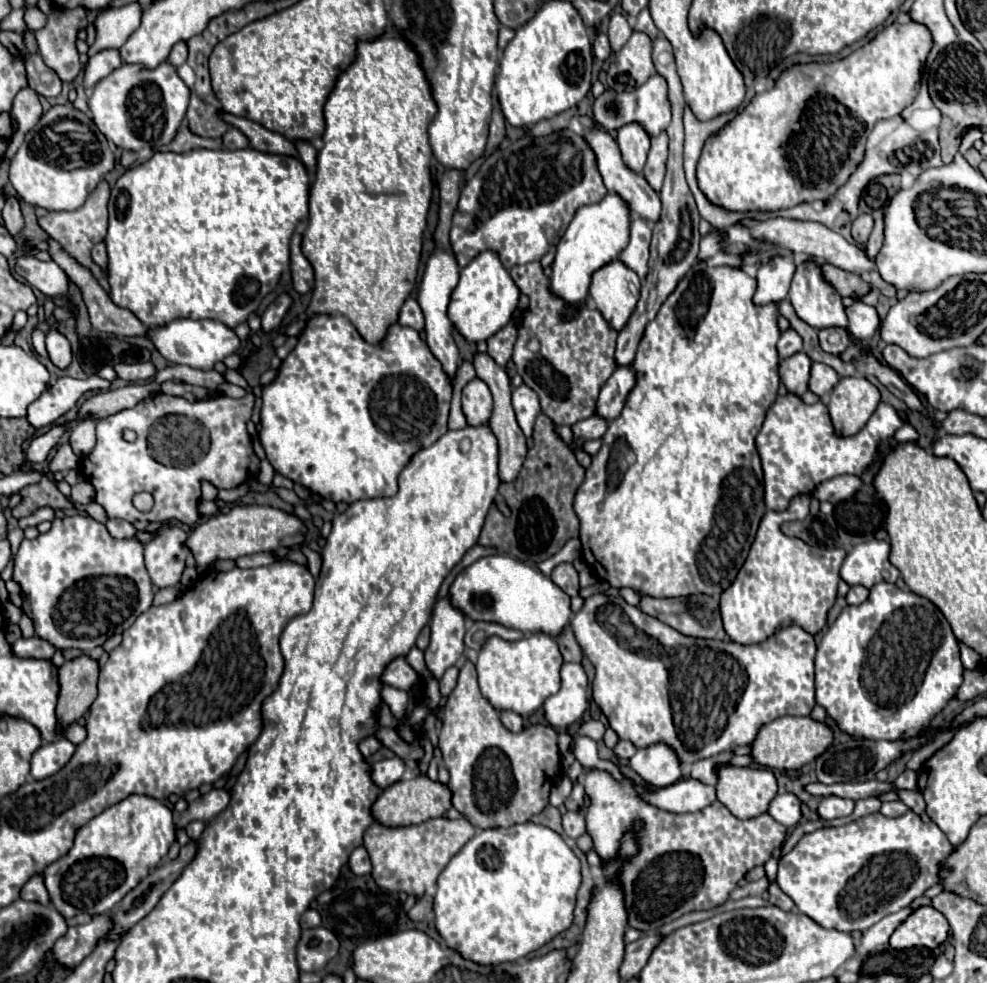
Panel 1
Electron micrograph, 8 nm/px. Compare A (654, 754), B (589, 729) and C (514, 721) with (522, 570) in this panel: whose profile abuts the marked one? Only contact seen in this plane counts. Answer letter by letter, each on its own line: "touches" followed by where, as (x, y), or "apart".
A: apart
B: apart
C: apart

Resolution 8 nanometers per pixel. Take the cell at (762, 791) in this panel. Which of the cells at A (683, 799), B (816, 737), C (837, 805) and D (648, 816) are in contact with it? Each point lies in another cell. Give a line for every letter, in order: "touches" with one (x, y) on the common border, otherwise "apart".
A: touches (716, 792)
B: touches (763, 767)
C: apart
D: touches (736, 815)

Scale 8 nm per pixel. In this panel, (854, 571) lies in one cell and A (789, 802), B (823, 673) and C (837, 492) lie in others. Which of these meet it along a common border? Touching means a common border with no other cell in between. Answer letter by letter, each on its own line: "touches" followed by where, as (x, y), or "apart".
A: apart
B: touches (877, 583)
C: apart

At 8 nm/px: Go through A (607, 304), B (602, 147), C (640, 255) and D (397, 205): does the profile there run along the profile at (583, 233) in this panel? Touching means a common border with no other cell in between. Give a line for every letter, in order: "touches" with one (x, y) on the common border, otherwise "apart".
A: touches (595, 272)
B: touches (623, 201)
C: touches (628, 239)
D: apart

